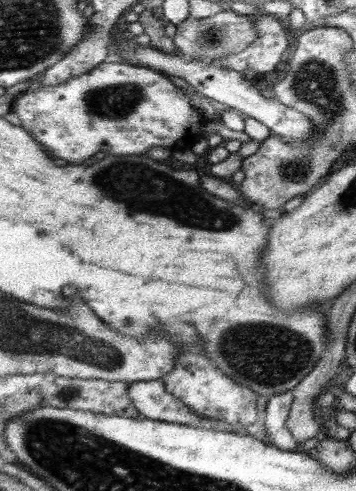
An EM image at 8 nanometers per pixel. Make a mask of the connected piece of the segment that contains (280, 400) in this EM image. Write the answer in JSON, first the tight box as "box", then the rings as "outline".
{"box":[262,391,298,451],"outline":[[[291,391],[269,397],[266,410],[263,412],[262,421],[266,431],[266,441],[285,451],[295,451],[298,443],[293,439],[286,421],[293,403]]]}

